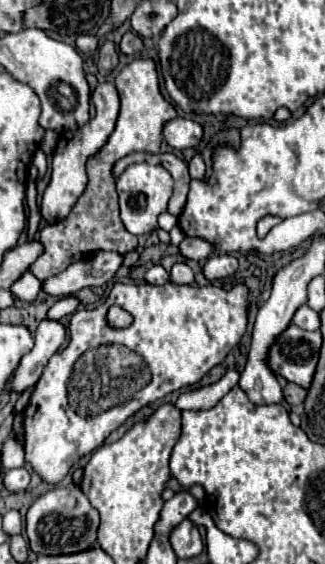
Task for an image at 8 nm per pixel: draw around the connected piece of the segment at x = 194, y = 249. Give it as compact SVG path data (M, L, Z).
M184 237L184 241L180 243L180 253L188 259L208 259L212 253L216 251L214 243L200 239L200 237Z

